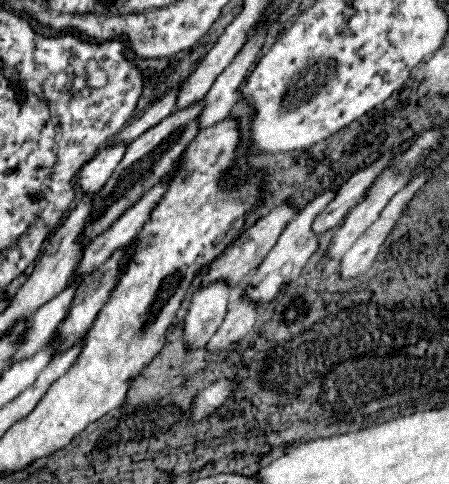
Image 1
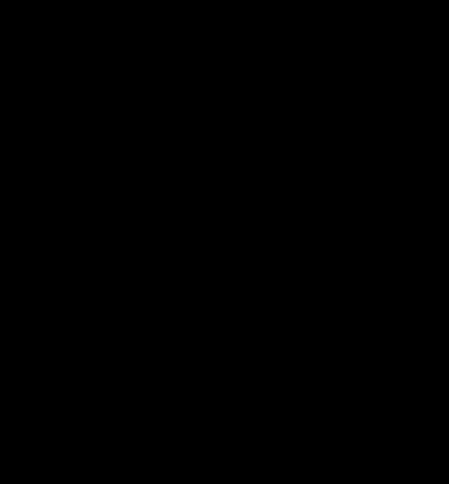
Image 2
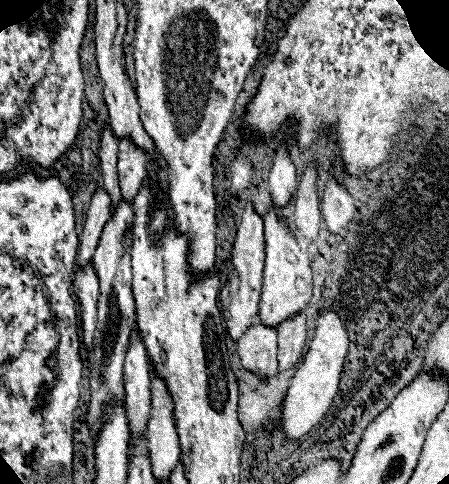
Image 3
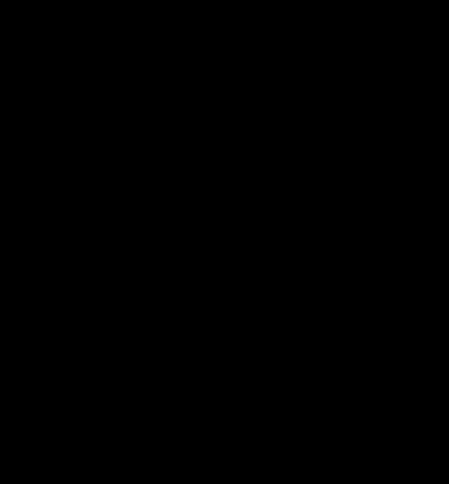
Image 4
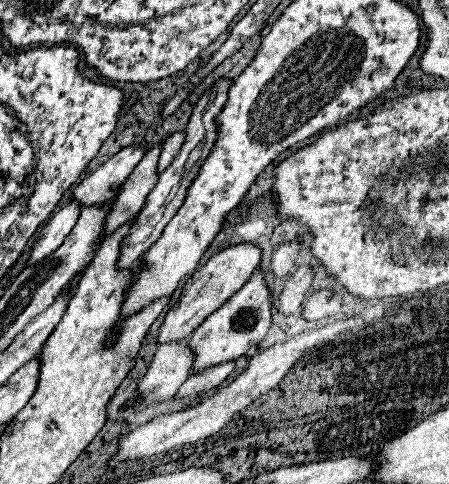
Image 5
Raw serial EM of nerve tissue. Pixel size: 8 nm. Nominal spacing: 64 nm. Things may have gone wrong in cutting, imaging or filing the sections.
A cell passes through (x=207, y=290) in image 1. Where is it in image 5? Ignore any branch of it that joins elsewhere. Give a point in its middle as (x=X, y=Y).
(x=170, y=369)

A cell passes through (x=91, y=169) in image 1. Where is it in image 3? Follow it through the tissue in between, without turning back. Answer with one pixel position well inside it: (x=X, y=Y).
(x=87, y=285)

